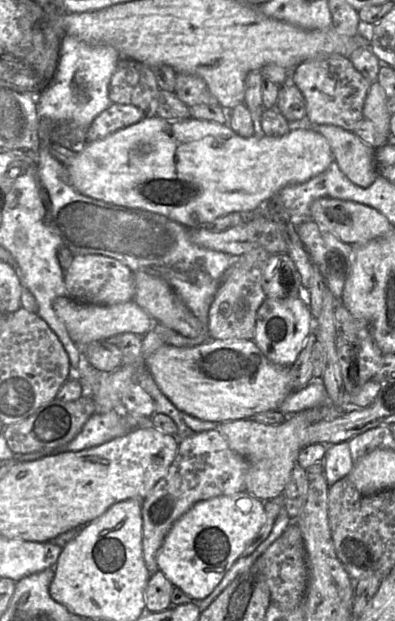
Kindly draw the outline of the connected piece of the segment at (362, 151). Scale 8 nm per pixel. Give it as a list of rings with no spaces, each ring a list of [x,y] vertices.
[[[307,117],[289,123],[292,129],[309,129],[323,135],[330,145],[334,161],[351,182],[366,188],[375,181],[378,176],[376,150],[352,131],[334,125],[314,124]]]

